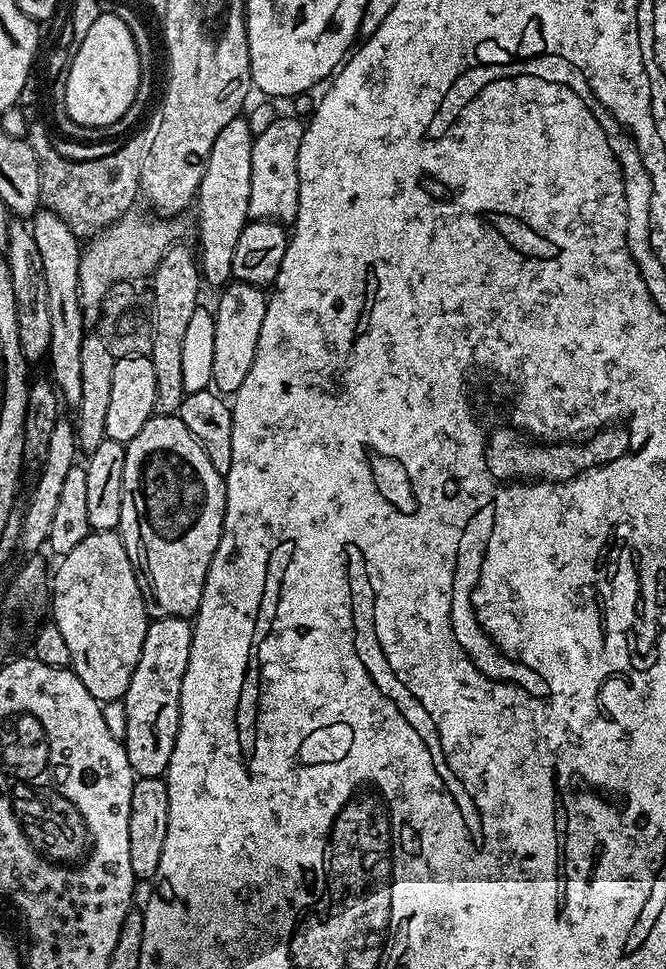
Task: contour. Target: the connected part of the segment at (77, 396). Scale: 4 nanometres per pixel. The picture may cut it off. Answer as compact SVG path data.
M47 210L37 211L31 217L30 227L38 255L42 257L42 275L46 277L46 303L50 309L50 346L46 364L52 367L50 380L63 403L75 406L82 398L82 342L86 335L84 310L80 303L82 242L58 214Z

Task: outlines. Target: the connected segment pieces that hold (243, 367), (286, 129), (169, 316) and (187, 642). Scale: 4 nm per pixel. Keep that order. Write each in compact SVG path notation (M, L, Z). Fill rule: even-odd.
M232 282L219 293L220 301L214 307L214 374L212 384L220 394L234 394L246 382L246 374L250 374L250 366L254 366L254 354L258 350L258 334L262 334L262 318L266 318L268 296L265 289L255 288L253 284Z
M293 115L278 116L264 132L253 137L249 219L290 224L298 212L298 150L304 137L303 121Z
M173 243L152 273L152 294L150 293L153 340L148 355L154 366L156 416L173 416L179 413L181 402L186 395L182 386L182 345L194 310L200 306L198 296L202 289L202 277L195 253L180 244Z
M175 616L152 620L146 630L146 642L142 642L138 666L134 666L130 686L123 698L126 734L122 743L137 777L163 777L168 771L170 754L180 729L180 691L190 658L192 625L191 619Z

